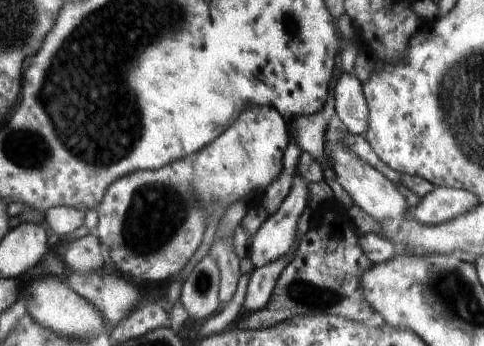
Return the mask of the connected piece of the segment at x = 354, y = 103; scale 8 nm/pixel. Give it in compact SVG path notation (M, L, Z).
M342 72L340 81L338 81L338 85L336 85L335 88L334 107L336 108L335 113L349 133L364 136L364 133L366 133L366 130L368 130L369 127L368 104L366 103L366 99L364 99L364 94L362 93L363 90L364 87L362 82L358 80L356 74Z

